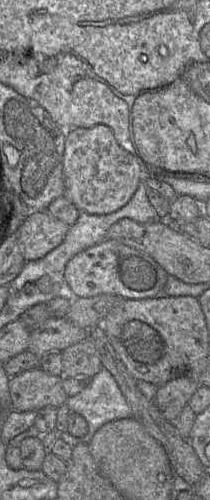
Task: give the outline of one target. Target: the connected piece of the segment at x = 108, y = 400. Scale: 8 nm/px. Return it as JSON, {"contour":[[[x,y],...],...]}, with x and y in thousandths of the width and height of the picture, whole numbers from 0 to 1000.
{"contour":[[[500,736],[438,754],[433,766],[386,784],[324,794],[310,808],[348,824],[390,830],[419,846],[405,872],[357,874],[324,862],[276,864],[276,876],[343,896],[376,886],[419,886],[500,848],[629,836],[629,818],[576,784],[538,750]]]}

